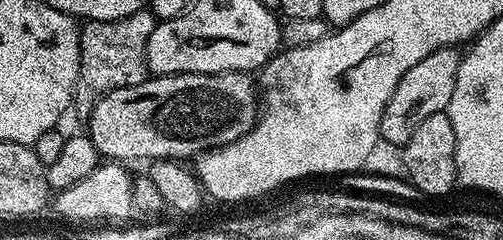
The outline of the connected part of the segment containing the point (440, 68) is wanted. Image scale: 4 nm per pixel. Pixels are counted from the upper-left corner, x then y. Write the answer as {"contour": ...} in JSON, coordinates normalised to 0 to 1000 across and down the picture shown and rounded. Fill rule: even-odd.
{"contour":[[[891,196],[861,213],[861,229],[837,246],[837,263],[829,263],[829,279],[813,279],[813,296],[805,296],[805,313],[797,313],[797,329],[757,479],[755,575],[771,583],[773,596],[803,608],[821,563],[821,546],[829,546],[829,529],[837,529],[837,513],[845,513],[845,496],[853,496],[853,479],[883,467],[893,413],[901,413],[901,363],[909,346],[915,250],[915,208]]]}

